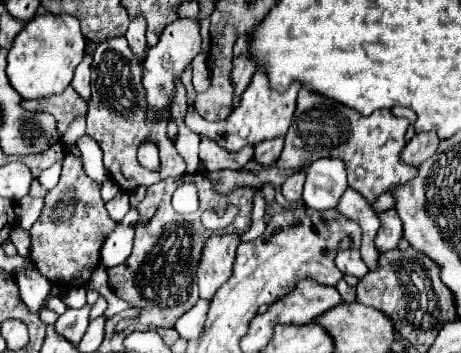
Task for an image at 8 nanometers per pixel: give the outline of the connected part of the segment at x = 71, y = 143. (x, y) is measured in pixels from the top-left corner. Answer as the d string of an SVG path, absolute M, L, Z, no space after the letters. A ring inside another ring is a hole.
M79 115L77 119L73 119L63 135L63 141L67 147L75 147L75 141L85 135L85 115Z

